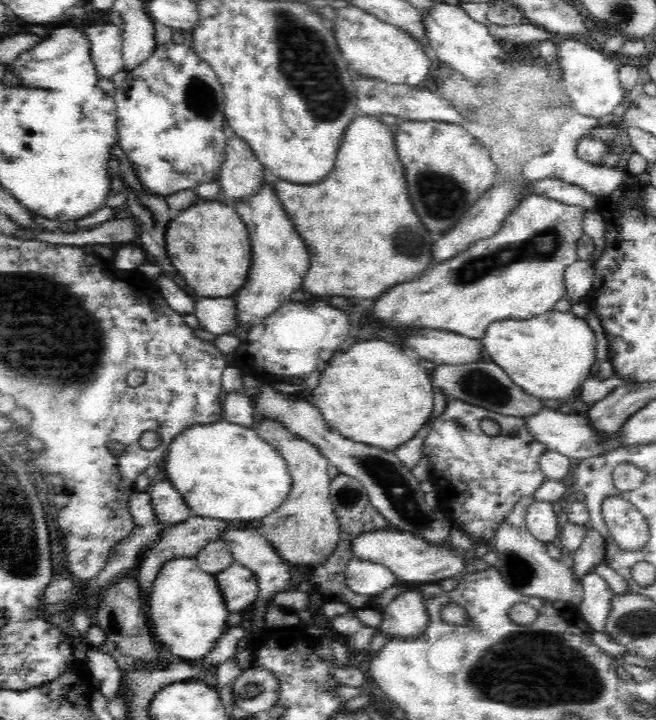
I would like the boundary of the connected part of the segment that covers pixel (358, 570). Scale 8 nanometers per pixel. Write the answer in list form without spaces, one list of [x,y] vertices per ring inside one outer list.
[[[353,558],[345,571],[346,585],[356,594],[379,595],[398,584],[398,577],[381,563]]]

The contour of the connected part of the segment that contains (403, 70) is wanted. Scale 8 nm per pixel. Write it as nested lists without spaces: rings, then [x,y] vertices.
[[[356,6],[340,8],[334,20],[334,28],[338,48],[352,73],[386,83],[418,87],[432,71],[432,61],[420,40],[401,27],[382,22],[374,14]]]

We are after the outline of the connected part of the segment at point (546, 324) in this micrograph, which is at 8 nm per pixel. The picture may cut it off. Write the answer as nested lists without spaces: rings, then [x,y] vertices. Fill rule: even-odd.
[[[548,310],[529,319],[494,321],[481,339],[490,358],[532,396],[551,403],[552,398],[573,398],[590,376],[597,356],[596,334],[574,311]]]

